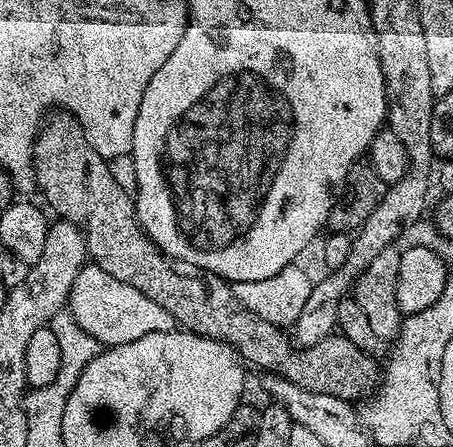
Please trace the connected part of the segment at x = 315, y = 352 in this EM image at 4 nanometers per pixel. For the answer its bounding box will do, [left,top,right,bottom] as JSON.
[32,113,377,403]

